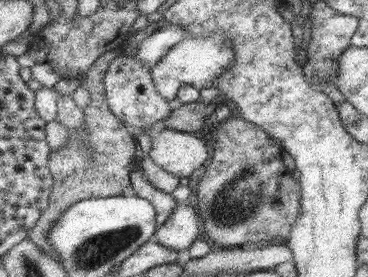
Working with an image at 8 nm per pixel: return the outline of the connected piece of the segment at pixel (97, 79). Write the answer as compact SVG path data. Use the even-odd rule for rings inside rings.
M116 48L101 55L93 63L85 80L82 81L82 87L86 88L92 97L90 104L83 108L86 126L82 128L82 132L70 130L68 142L62 148L50 152L50 171L54 177L50 207L40 218L38 226L31 231L29 239L34 241L38 247L42 247L42 251L50 253L52 259L56 259L56 261L60 260L60 256L56 254L56 250L50 246L50 240L48 240L54 221L78 201L100 196L121 195L124 194L126 187L130 187L130 163L132 163L132 155L136 153L136 143L134 143L134 137L126 131L126 125L122 119L113 114L102 87L104 74L106 74L110 62L121 54L122 49ZM84 135L88 135L88 140L82 140Z

